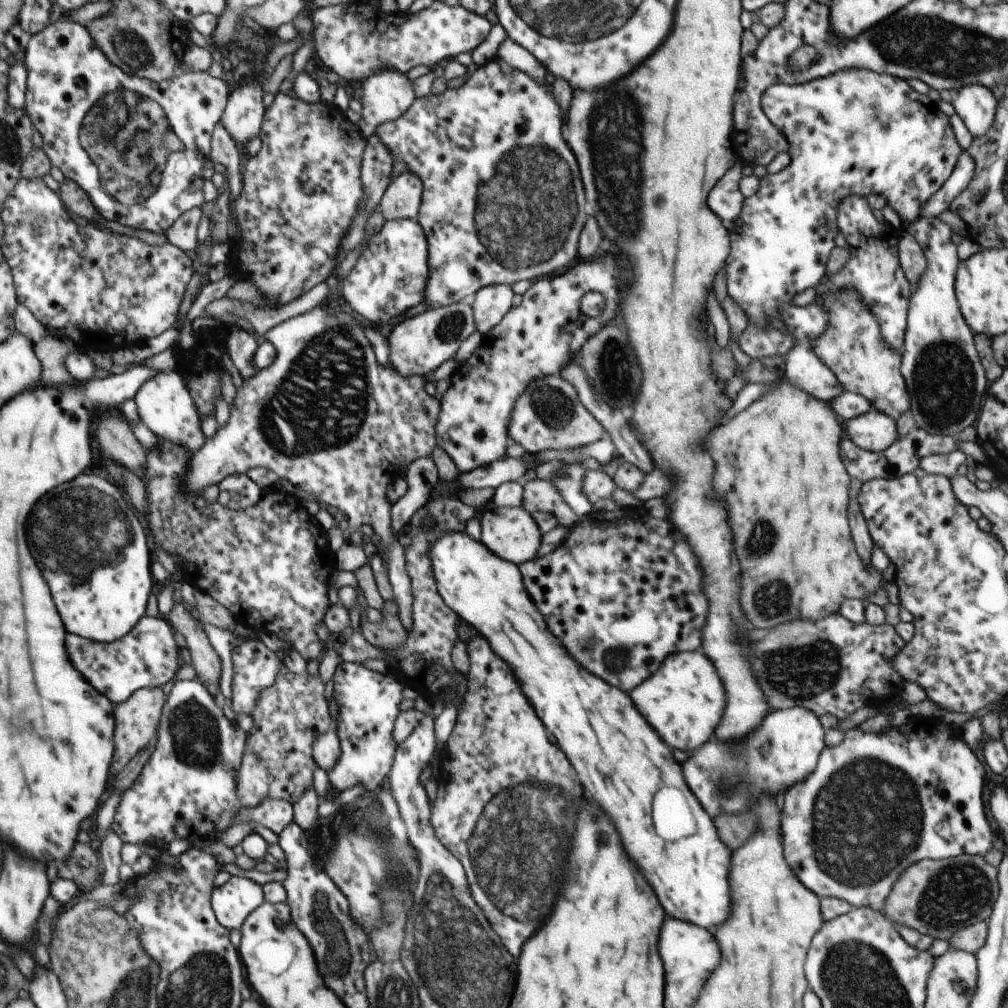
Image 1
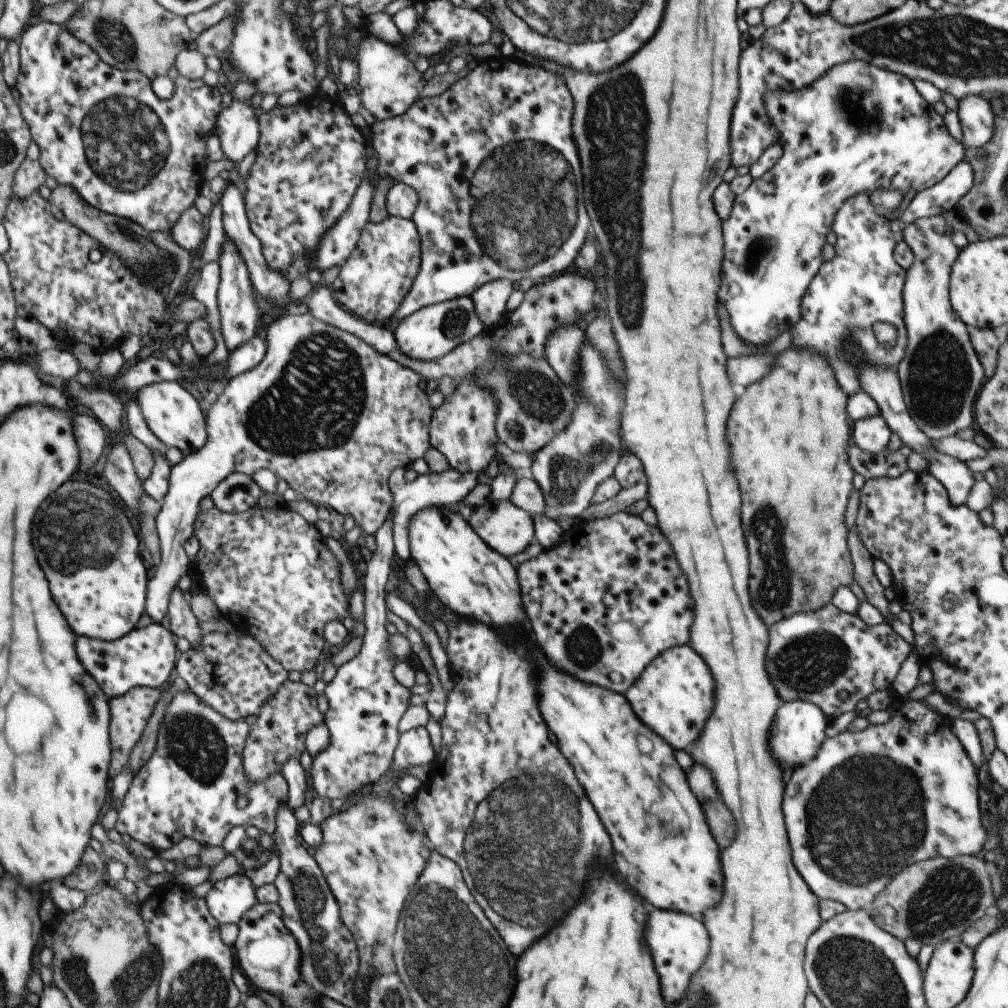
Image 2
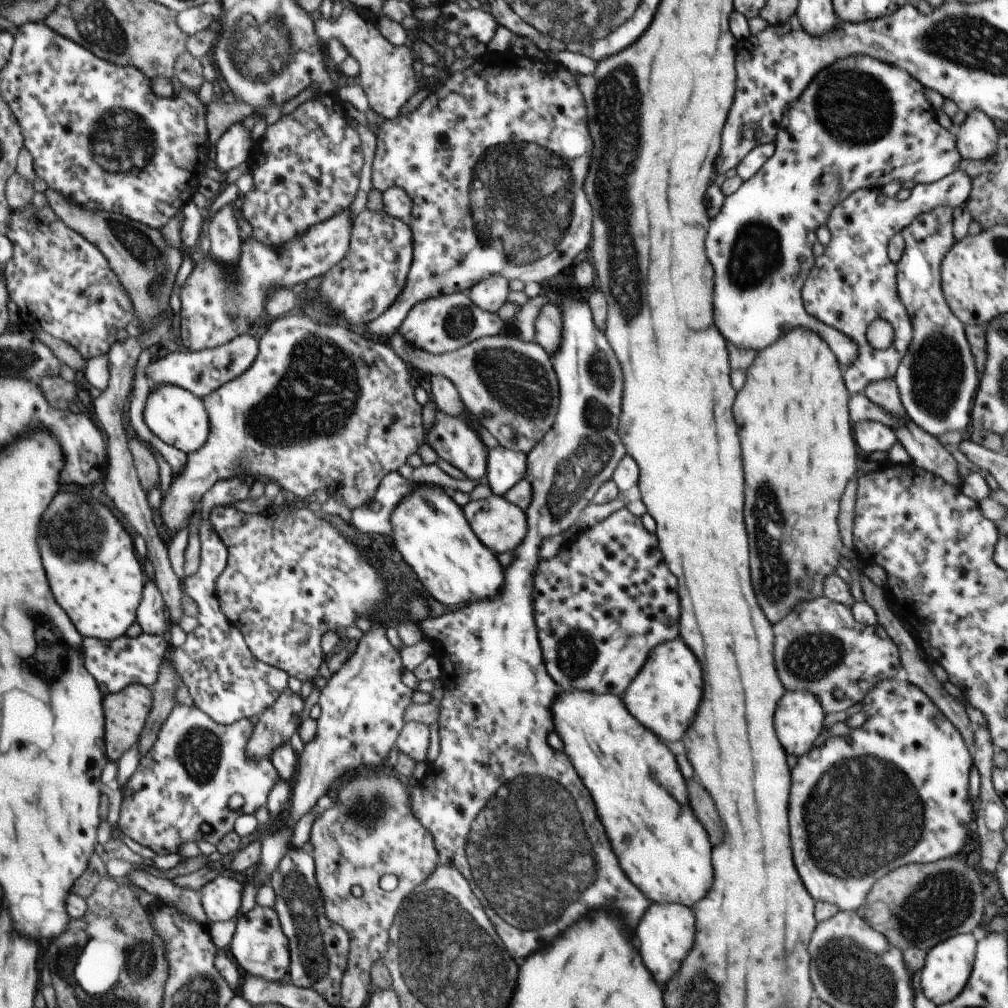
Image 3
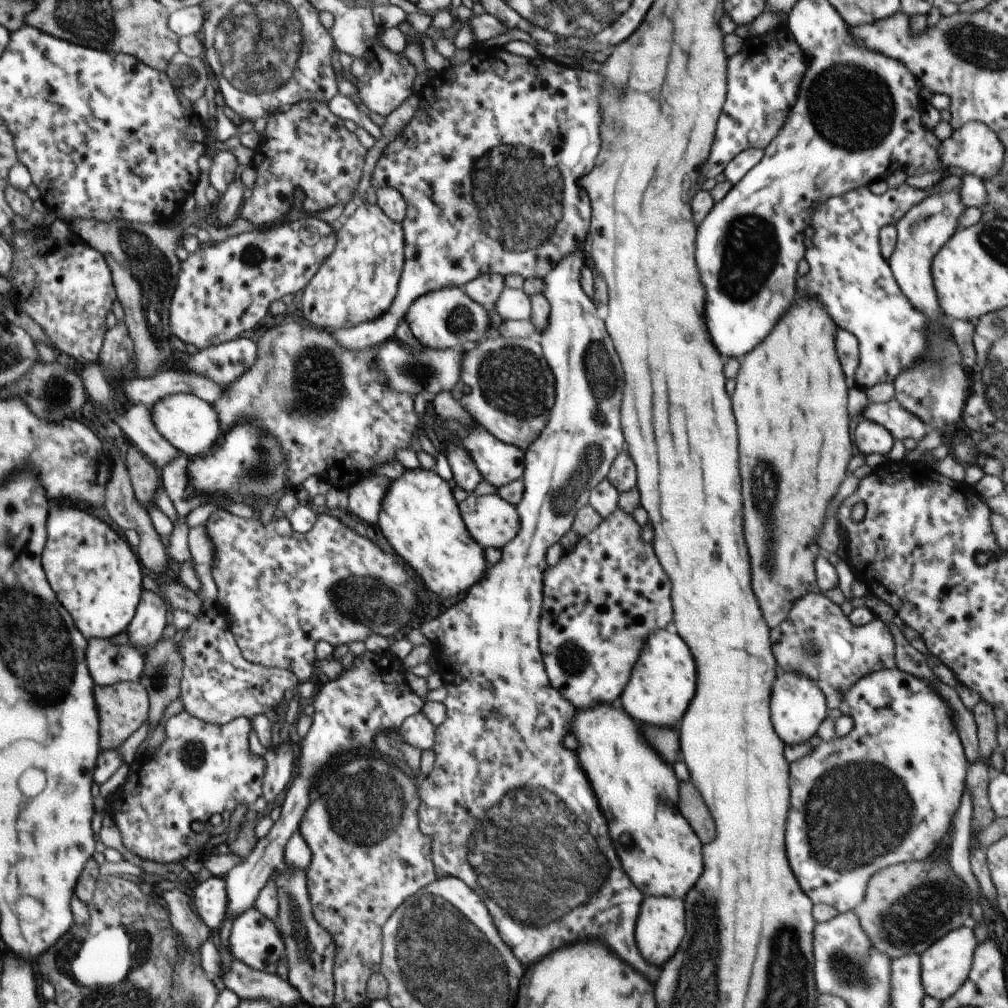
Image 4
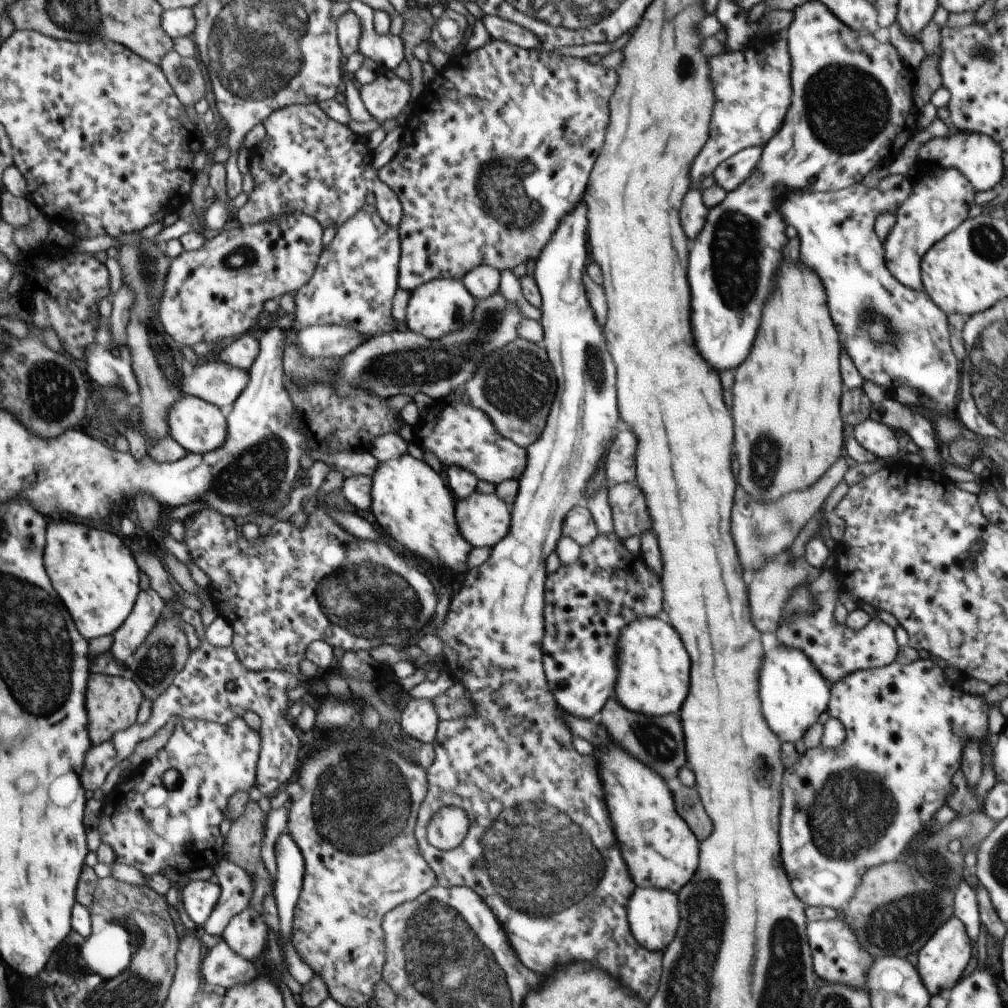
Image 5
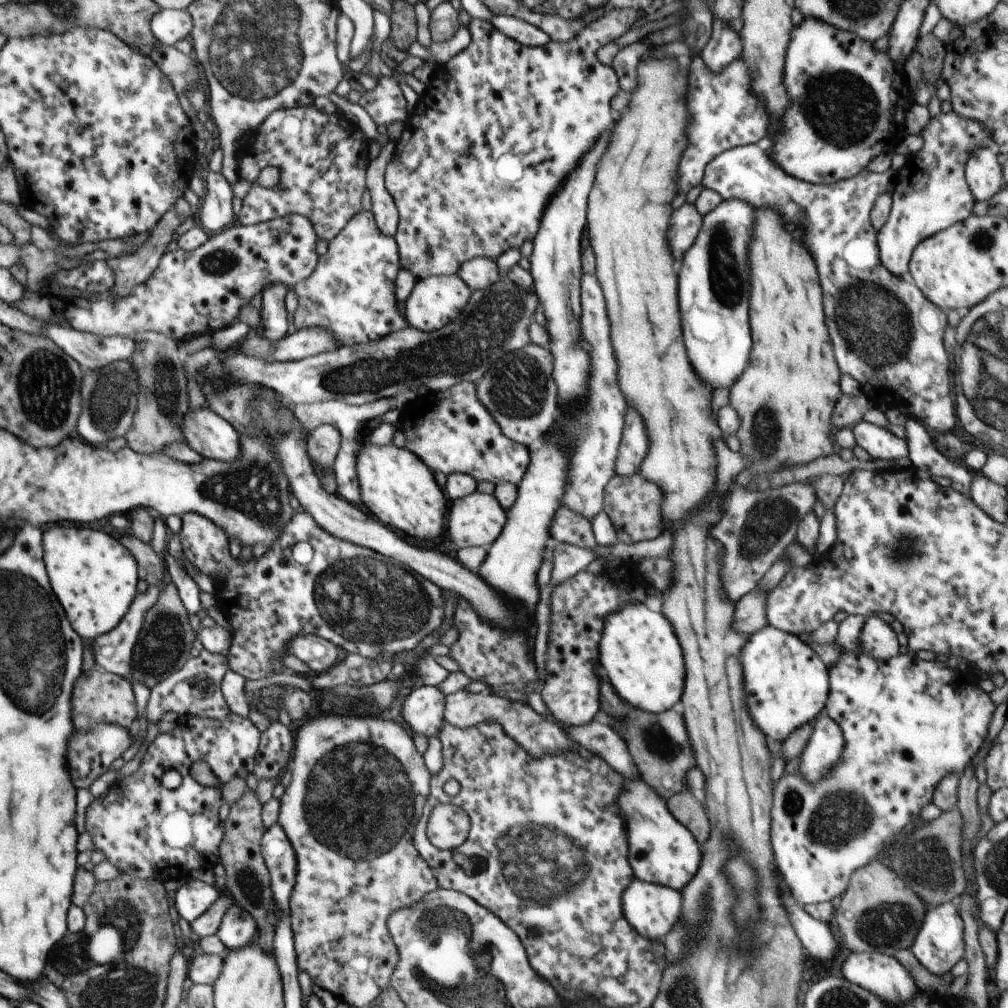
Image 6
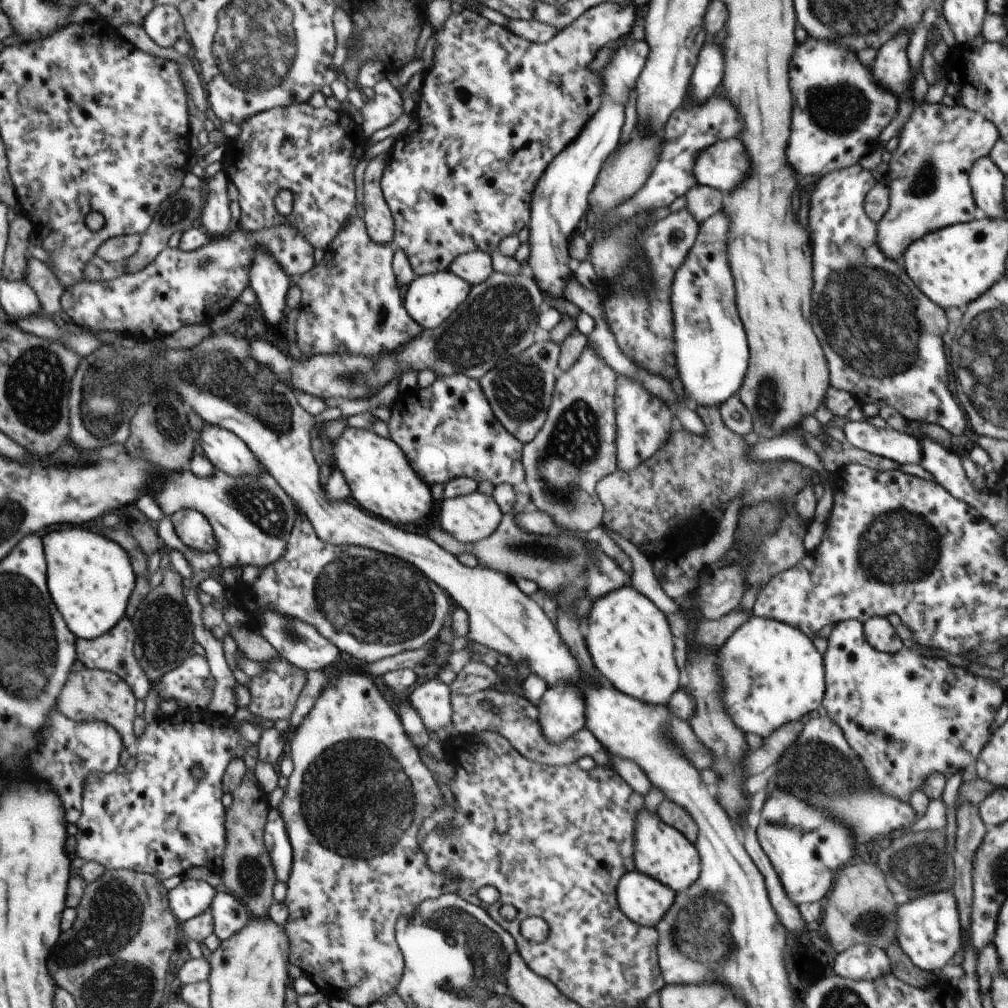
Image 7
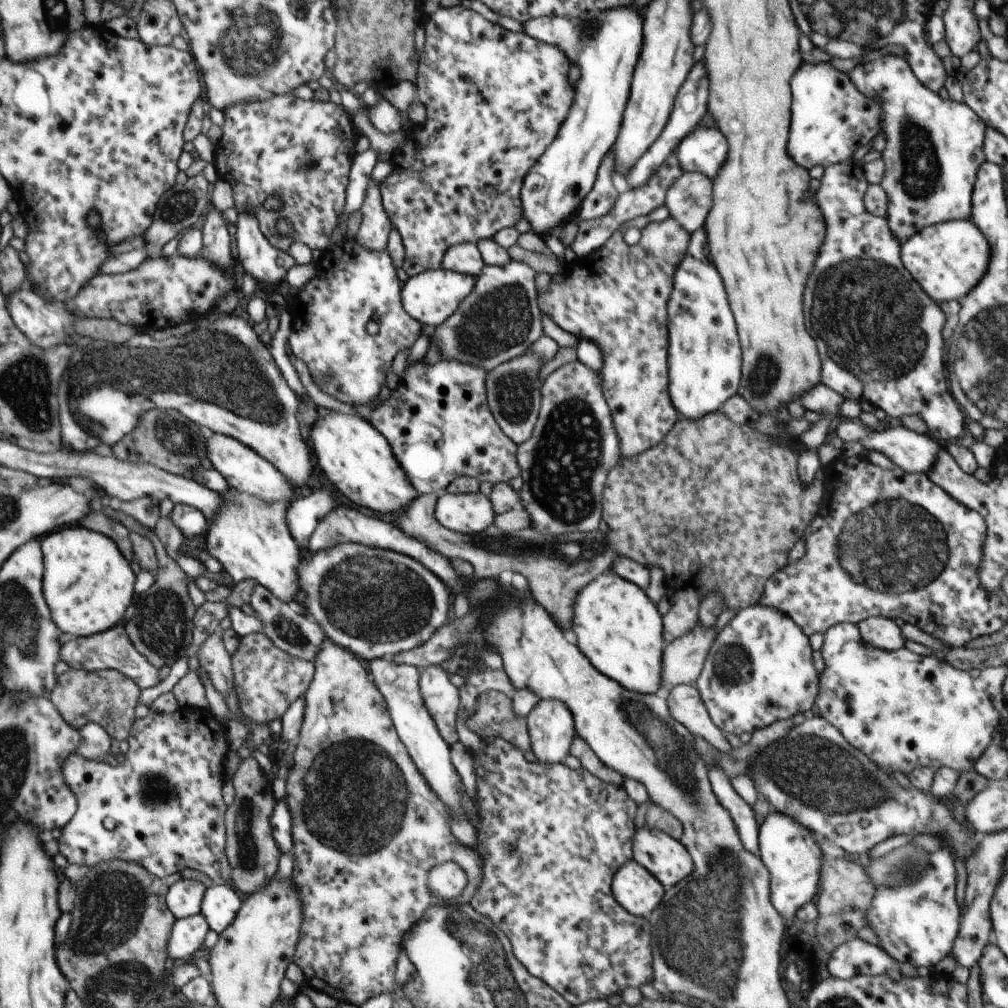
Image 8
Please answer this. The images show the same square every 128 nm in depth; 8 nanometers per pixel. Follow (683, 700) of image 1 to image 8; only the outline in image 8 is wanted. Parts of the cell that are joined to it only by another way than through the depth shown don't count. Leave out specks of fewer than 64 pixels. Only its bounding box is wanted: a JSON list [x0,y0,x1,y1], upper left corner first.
[570,571,666,694]

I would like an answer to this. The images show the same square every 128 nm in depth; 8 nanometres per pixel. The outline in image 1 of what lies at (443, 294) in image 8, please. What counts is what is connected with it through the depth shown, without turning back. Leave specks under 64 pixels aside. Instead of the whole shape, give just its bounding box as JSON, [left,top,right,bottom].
[389,301,476,379]

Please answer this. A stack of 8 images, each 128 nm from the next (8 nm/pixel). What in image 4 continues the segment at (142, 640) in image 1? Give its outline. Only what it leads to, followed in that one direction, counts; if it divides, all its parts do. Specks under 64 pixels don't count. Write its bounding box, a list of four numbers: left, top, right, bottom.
[86,639,144,686]

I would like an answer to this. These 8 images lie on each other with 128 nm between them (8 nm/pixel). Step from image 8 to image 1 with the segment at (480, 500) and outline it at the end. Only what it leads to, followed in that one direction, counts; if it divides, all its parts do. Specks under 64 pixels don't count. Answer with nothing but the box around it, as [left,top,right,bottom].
[479,502,543,566]

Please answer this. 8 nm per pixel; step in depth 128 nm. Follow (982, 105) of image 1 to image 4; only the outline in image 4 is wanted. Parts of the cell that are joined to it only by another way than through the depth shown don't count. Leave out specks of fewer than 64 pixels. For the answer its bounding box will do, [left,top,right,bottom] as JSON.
[938,121,1005,180]

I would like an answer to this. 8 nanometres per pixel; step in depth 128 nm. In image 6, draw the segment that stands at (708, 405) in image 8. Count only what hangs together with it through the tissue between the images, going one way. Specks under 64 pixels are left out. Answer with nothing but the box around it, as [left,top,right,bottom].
[678,200,752,390]

